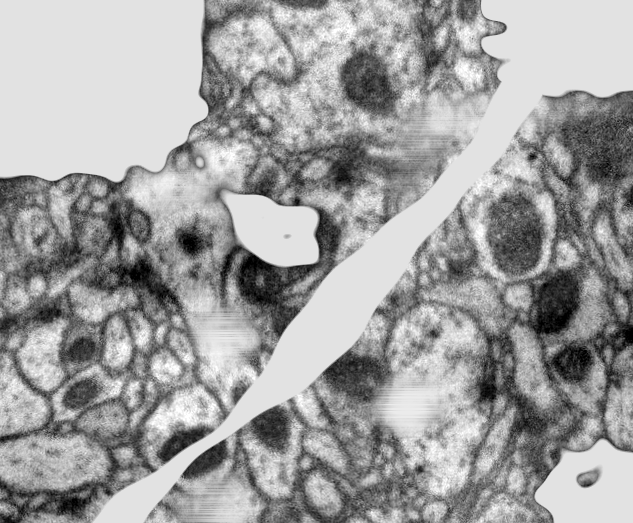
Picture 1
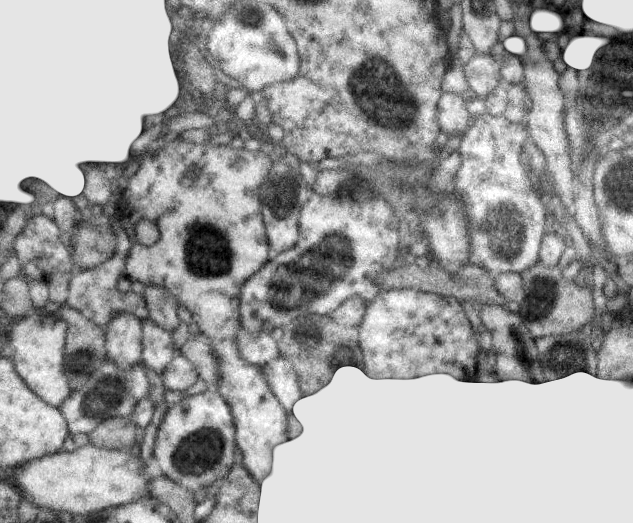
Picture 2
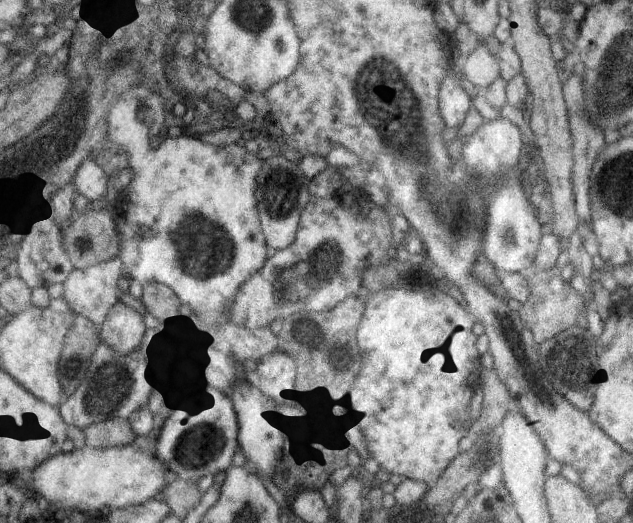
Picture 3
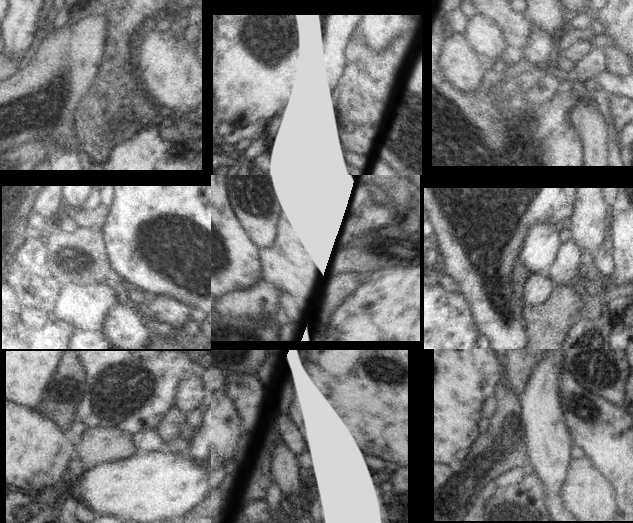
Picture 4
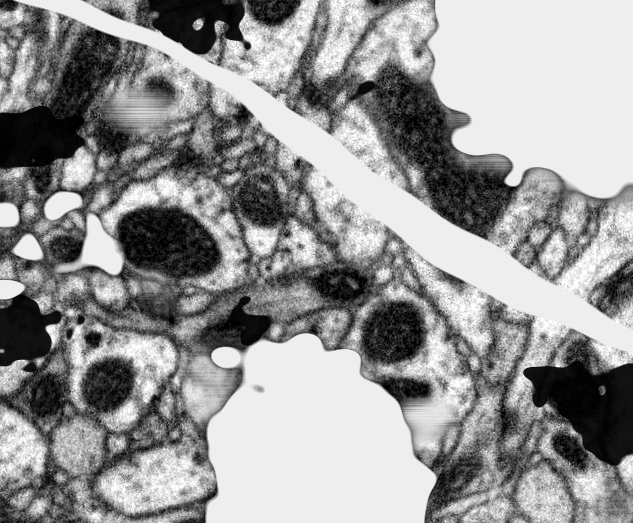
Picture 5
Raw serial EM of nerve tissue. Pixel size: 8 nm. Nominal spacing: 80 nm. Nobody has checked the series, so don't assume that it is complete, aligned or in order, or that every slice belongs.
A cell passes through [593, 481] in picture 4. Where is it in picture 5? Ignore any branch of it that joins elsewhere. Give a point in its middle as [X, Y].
[542, 495]

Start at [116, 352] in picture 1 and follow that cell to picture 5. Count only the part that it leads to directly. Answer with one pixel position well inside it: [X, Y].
[109, 284]

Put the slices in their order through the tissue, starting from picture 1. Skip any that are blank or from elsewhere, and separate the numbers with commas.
1, 2, 3, 4, 5

